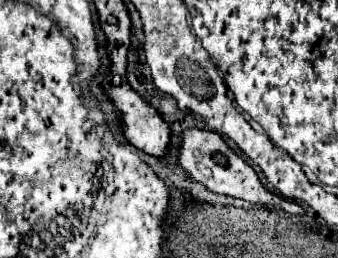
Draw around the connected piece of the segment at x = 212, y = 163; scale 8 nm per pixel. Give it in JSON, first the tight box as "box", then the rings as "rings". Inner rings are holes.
{"box":[180,129,304,215],"rings":[[[188,129],[184,131],[182,137],[182,147],[180,147],[180,165],[196,179],[200,181],[208,191],[212,193],[222,193],[222,195],[230,195],[248,203],[258,203],[258,205],[270,205],[270,207],[280,207],[286,213],[294,213],[300,215],[304,213],[304,209],[288,199],[280,199],[276,193],[270,193],[258,179],[256,171],[240,157],[236,155],[224,141],[220,135],[212,133],[212,131],[200,131],[200,129]]]}

